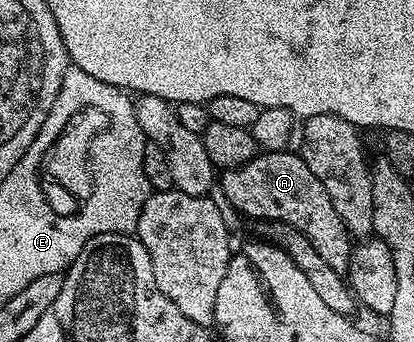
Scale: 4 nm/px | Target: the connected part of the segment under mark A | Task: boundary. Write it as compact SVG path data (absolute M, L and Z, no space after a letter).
M289 149L262 152L237 170L225 171L220 185L226 201L253 220L286 223L303 234L330 267L340 272L349 271L352 235L346 231L336 208L332 208L332 200L328 200L324 184L316 180L316 172L308 168L301 153L290 153Z

